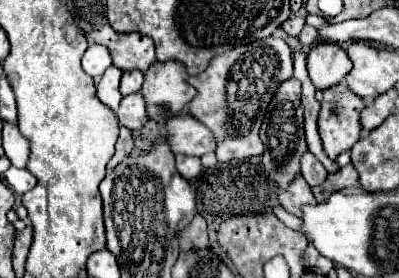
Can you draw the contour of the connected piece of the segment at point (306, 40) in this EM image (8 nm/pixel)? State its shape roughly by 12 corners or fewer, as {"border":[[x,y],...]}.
{"border":[[305,24],[299,40],[303,46],[313,46],[317,42],[317,30]]}

